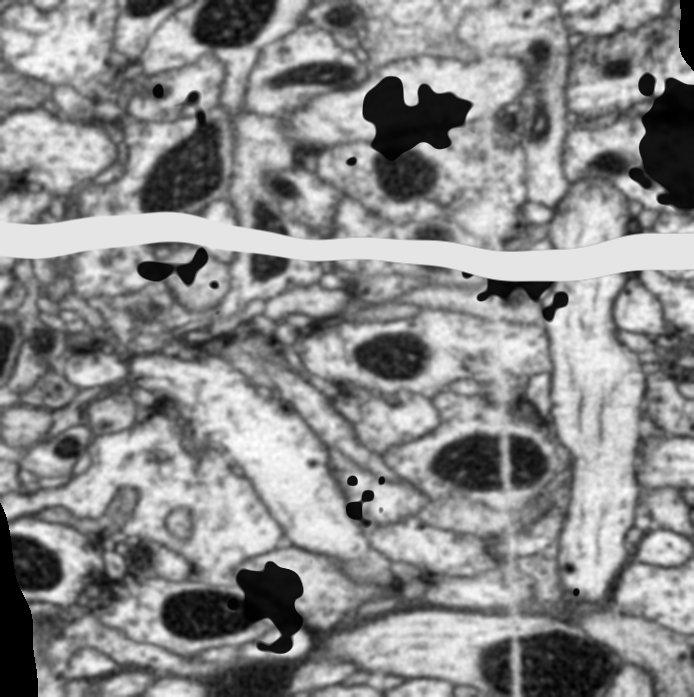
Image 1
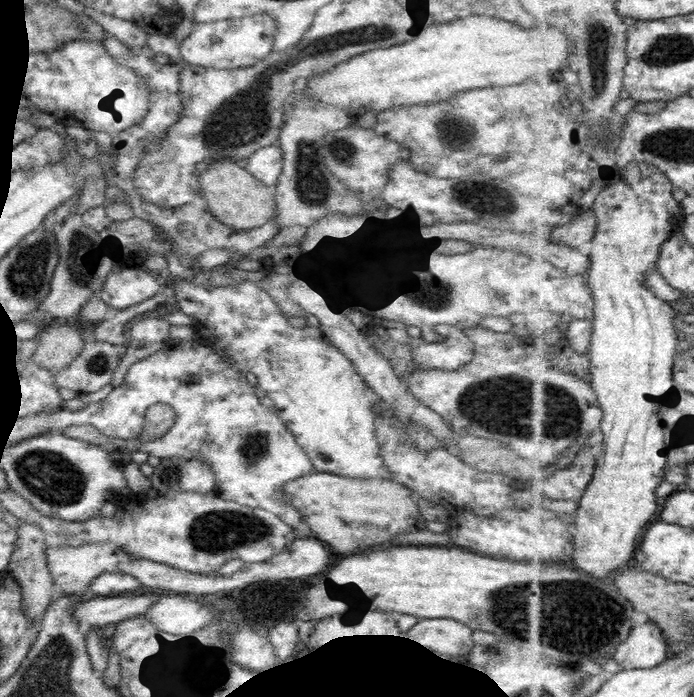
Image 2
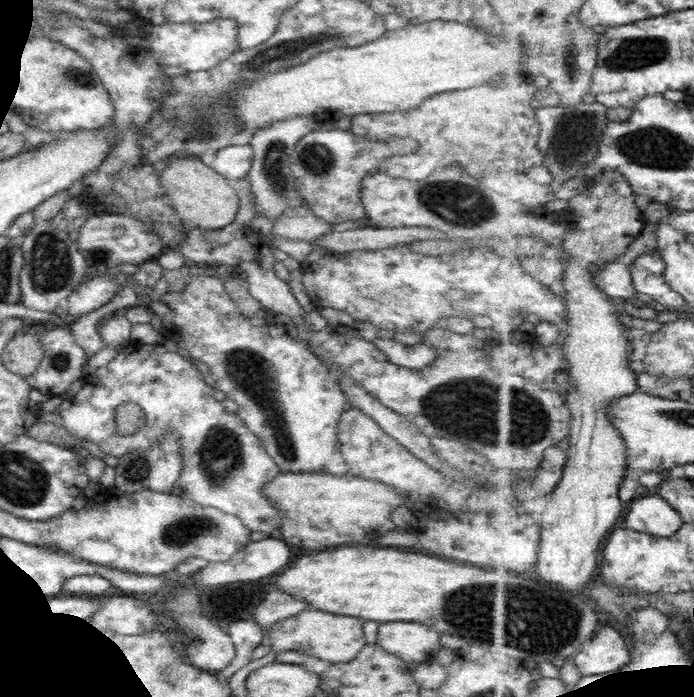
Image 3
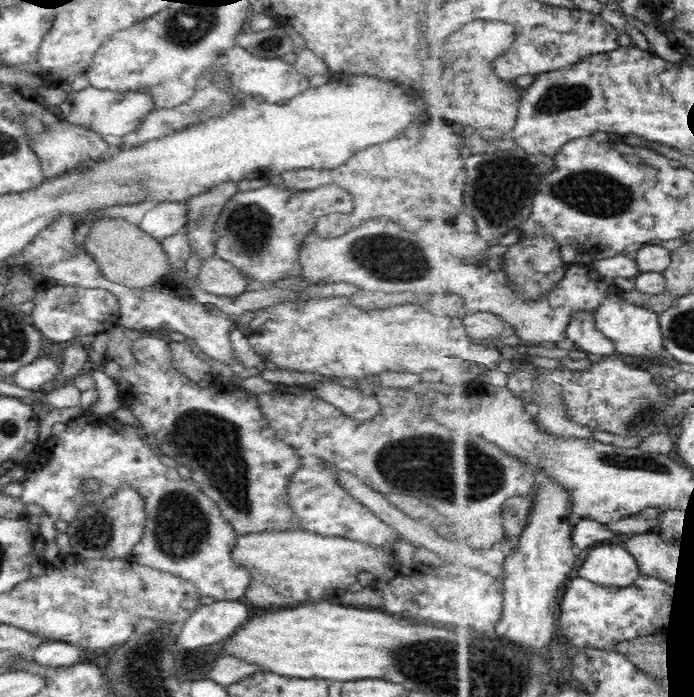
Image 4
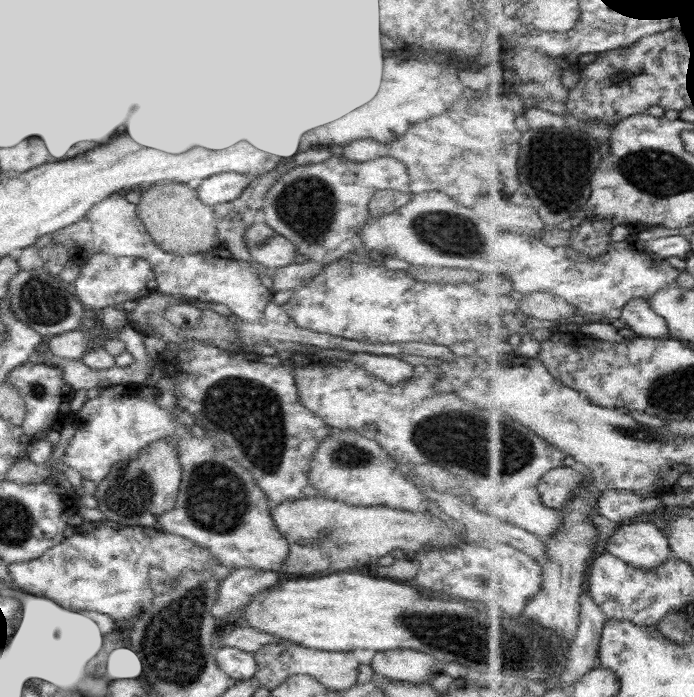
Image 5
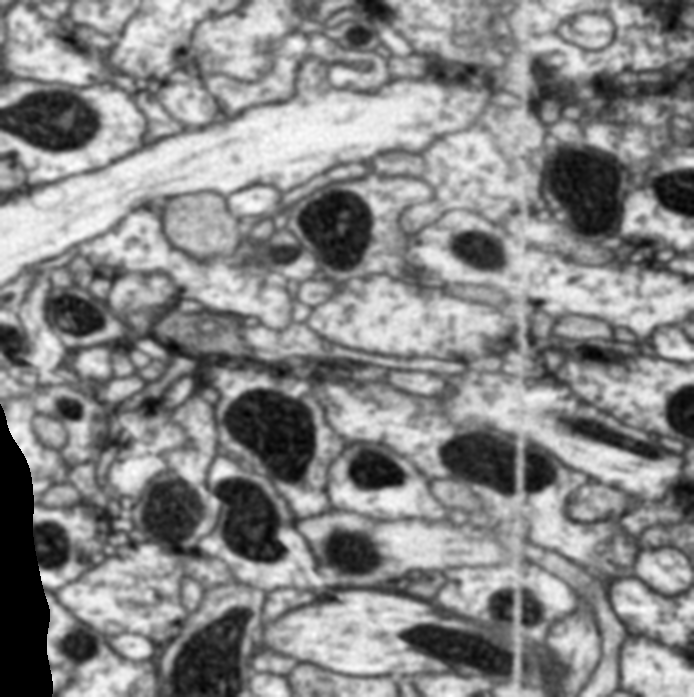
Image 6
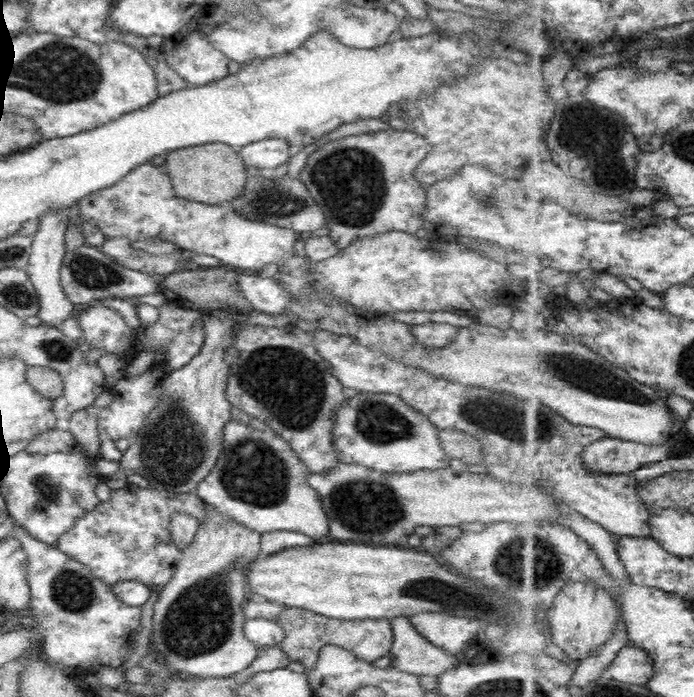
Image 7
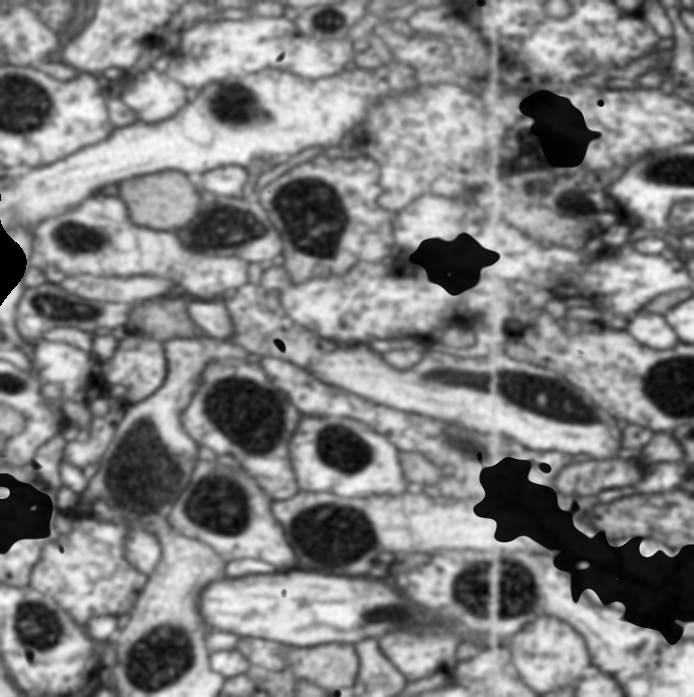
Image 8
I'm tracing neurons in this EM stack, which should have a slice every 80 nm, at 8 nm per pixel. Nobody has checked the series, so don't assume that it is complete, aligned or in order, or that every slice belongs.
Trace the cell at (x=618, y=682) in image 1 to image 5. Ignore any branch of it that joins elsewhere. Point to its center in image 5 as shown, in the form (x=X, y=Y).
(x=600, y=686)

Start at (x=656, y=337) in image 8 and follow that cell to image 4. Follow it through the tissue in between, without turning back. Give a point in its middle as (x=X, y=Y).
(x=582, y=330)

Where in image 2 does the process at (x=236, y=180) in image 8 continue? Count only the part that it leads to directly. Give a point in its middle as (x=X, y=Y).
(x=265, y=165)

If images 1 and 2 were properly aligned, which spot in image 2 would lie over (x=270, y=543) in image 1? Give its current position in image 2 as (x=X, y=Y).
(x=298, y=468)

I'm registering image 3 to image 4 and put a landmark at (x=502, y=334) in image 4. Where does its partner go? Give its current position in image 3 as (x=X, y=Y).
(x=569, y=285)

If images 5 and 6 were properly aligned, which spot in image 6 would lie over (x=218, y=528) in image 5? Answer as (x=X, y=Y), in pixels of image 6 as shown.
(x=257, y=552)

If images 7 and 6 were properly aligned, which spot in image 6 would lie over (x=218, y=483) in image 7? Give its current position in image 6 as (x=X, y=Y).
(x=221, y=538)

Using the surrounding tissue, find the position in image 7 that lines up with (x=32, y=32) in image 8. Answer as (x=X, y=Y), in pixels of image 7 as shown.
(x=75, y=0)

